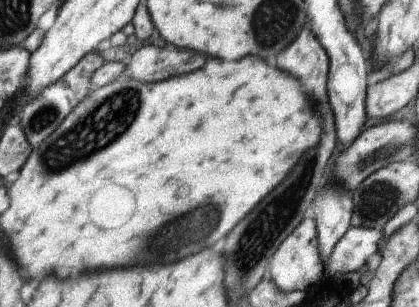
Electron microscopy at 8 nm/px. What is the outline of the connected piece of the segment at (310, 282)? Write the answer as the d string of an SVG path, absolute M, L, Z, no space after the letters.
M306 217L296 230L284 240L269 264L269 276L281 290L312 290L324 276L325 268L318 249L316 226L312 217Z

